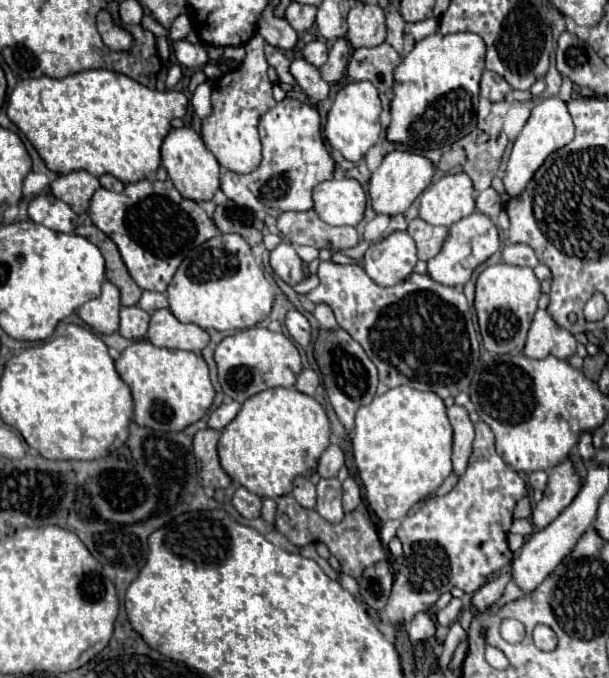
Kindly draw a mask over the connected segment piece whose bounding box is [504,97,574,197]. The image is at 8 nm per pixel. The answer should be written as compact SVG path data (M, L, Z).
M558 97L540 99L534 105L528 123L524 125L524 129L520 131L520 135L516 137L516 141L512 145L508 167L504 173L504 189L506 189L508 197L518 197L526 189L526 185L530 183L534 173L540 169L540 165L548 159L548 155L552 155L556 149L568 145L572 139L574 139L574 123L566 109L566 103Z

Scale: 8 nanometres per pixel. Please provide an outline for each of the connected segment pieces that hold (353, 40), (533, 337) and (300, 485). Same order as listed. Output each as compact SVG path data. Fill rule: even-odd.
M356 3L348 13L348 33L346 39L354 49L374 47L386 39L384 11L380 5Z
M538 309L528 333L524 353L526 357L534 359L548 357L550 353L558 359L568 359L576 353L576 339L570 331L558 327L546 311Z
M296 477L294 479L292 495L296 497L296 501L302 507L306 507L306 509L314 509L316 507L316 487L306 477Z

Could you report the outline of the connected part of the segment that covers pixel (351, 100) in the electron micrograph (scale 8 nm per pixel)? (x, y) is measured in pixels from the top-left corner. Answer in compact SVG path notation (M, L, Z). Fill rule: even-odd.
M370 81L348 83L334 97L334 103L328 111L324 135L330 141L330 145L334 149L338 149L348 161L360 161L366 155L366 151L372 145L376 145L376 141L382 133L380 113L382 113L382 103L378 97L378 89Z

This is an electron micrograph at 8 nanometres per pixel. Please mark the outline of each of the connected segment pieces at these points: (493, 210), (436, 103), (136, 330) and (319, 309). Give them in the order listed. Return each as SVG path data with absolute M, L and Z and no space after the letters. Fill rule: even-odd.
M488 187L478 193L476 197L476 211L488 215L490 219L496 219L498 213L502 211L502 199L494 187Z
M476 33L430 35L416 43L394 71L392 121L388 141L416 147L418 151L448 147L476 129L476 101L484 71L486 45Z
M138 305L122 307L120 309L120 329L118 329L118 333L126 339L146 337L148 323L150 323L150 315L144 309L140 309Z
M316 305L314 317L320 323L320 327L324 327L324 329L336 329L338 327L338 323L334 319L334 313L332 313L332 309L328 305Z

